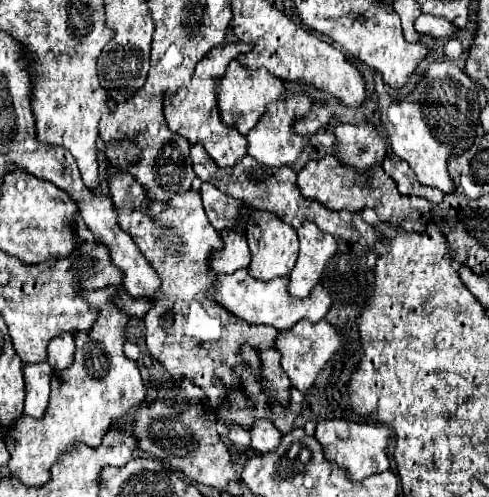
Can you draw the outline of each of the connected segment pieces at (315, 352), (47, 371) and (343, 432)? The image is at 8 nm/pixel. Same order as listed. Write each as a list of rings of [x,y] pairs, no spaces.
[[[308,319],[298,321],[292,329],[286,331],[278,331],[276,337],[276,349],[282,355],[282,369],[288,375],[290,383],[300,389],[306,391],[310,389],[310,385],[314,383],[316,375],[320,373],[320,369],[334,357],[334,353],[340,349],[340,335],[336,333],[336,329],[328,323],[328,321],[318,321],[318,323],[310,323]]]
[[[26,363],[24,365],[24,379],[26,379],[26,407],[24,413],[30,417],[42,417],[50,397],[50,379],[52,367],[42,363]]]
[[[328,419],[320,421],[316,425],[316,441],[324,449],[324,457],[330,463],[336,463],[340,469],[348,473],[350,481],[362,481],[370,475],[382,473],[390,469],[390,461],[386,455],[386,445],[392,435],[392,429],[386,425],[376,425],[376,423],[352,423],[344,419]]]

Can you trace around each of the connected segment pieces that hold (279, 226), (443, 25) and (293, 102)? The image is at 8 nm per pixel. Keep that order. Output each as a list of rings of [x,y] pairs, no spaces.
[[[254,211],[248,220],[247,238],[252,251],[252,263],[248,265],[248,273],[256,279],[272,279],[290,275],[296,257],[298,257],[298,237],[296,229],[284,223],[276,215],[268,215],[270,211]]]
[[[420,15],[416,21],[414,21],[414,29],[422,35],[430,35],[434,39],[448,39],[452,37],[458,29],[448,23],[446,19],[442,17],[434,17],[434,15]]]
[[[302,91],[298,95],[288,95],[286,99],[274,101],[266,109],[266,113],[258,121],[258,125],[246,135],[246,139],[248,139],[248,155],[252,155],[258,163],[270,165],[270,167],[282,167],[282,165],[288,165],[288,163],[298,159],[298,155],[304,149],[304,145],[308,143],[308,139],[300,139],[300,135],[294,135],[290,131],[290,121],[294,121],[294,115],[302,115],[302,113],[308,111],[312,101],[306,95],[308,95],[306,91]]]

